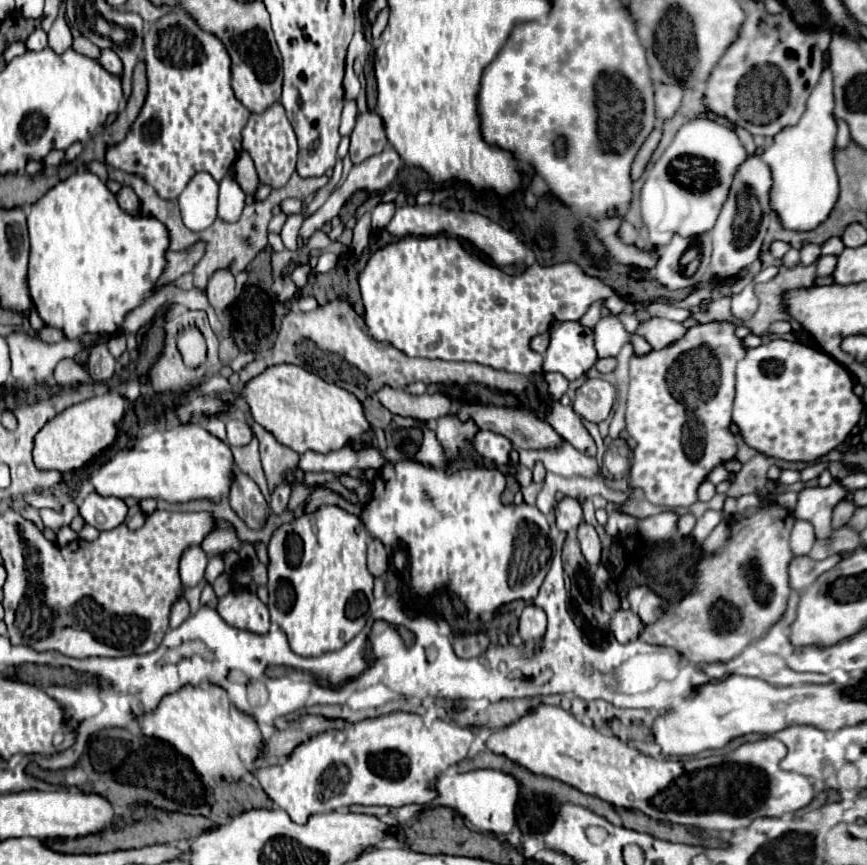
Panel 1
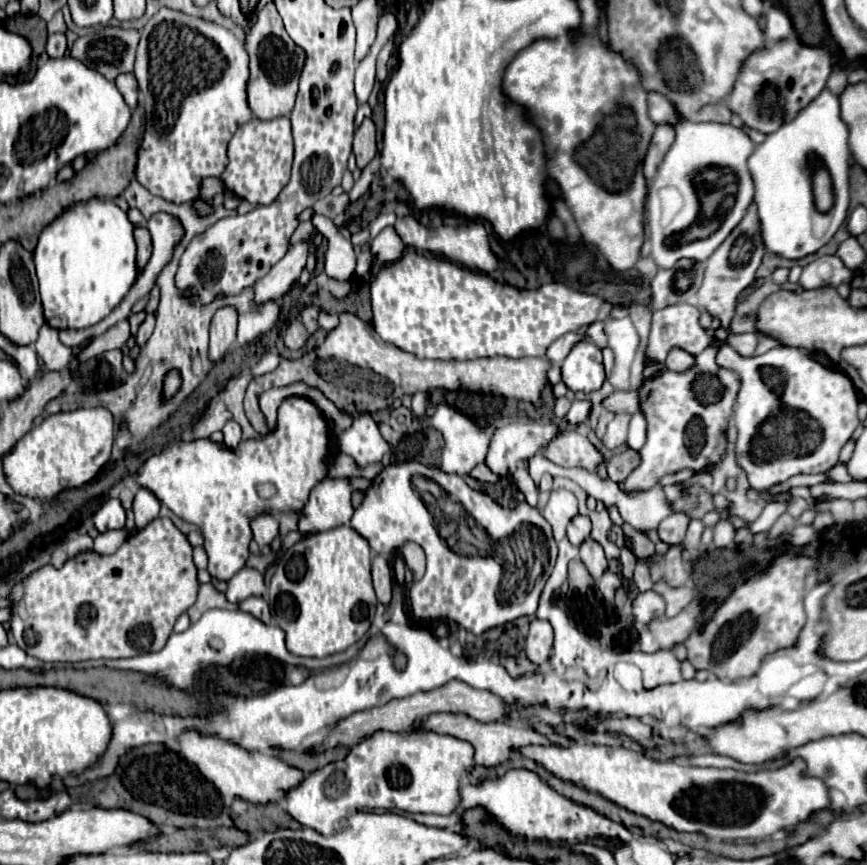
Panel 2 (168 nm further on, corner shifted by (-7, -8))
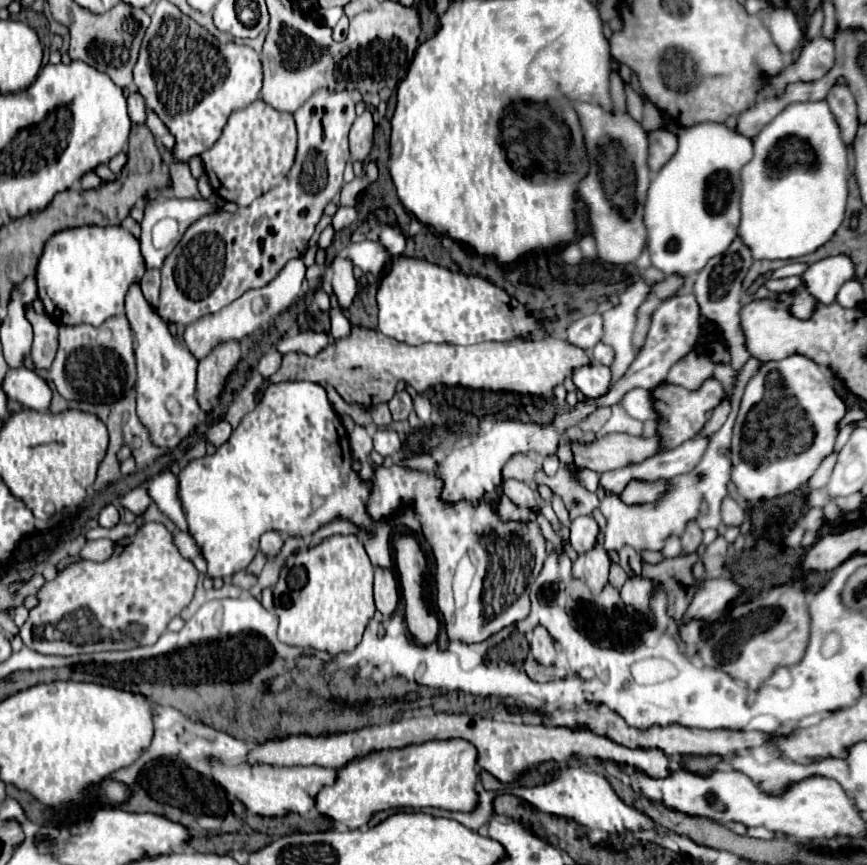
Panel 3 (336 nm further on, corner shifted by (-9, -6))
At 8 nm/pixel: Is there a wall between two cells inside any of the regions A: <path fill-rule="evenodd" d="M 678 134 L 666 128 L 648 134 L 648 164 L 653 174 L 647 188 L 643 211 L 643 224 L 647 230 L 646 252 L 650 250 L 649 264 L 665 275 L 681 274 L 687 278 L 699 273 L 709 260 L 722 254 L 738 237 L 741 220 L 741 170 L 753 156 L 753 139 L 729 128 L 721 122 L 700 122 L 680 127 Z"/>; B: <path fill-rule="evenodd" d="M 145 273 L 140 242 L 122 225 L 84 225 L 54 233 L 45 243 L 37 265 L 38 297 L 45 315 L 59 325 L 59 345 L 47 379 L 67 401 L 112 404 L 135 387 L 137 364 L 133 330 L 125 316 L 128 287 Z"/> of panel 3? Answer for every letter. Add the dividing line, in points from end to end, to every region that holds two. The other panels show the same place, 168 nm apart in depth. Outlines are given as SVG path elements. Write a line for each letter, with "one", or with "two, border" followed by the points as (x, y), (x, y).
A: two, border (677, 135), (677, 148), (653, 175)
B: two, border (124, 315), (118, 314), (110, 317), (98, 326), (89, 326), (83, 323), (59, 325)

